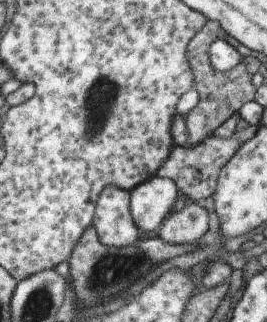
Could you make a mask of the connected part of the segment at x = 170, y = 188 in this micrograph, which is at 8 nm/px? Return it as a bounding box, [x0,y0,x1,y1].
[130,176,183,236]

